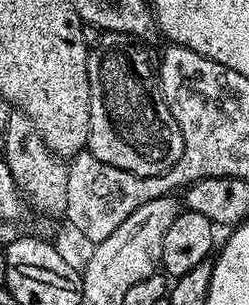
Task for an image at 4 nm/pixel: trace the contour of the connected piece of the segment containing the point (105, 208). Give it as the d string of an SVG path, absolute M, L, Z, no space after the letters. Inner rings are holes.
M88 150L73 156L68 163L67 208L65 218L91 244L102 242L127 220L135 208L148 199L157 199L153 190L161 186L157 176L137 178L133 173L103 164Z

